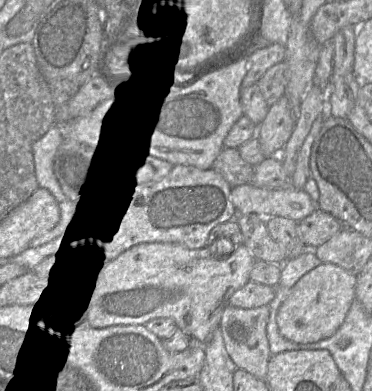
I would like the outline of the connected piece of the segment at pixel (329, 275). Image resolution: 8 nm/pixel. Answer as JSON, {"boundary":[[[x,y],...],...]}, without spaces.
{"boundary":[[[320,264],[290,288],[276,316],[280,335],[298,344],[315,343],[332,336],[355,300],[355,289],[356,276],[336,264]]]}

